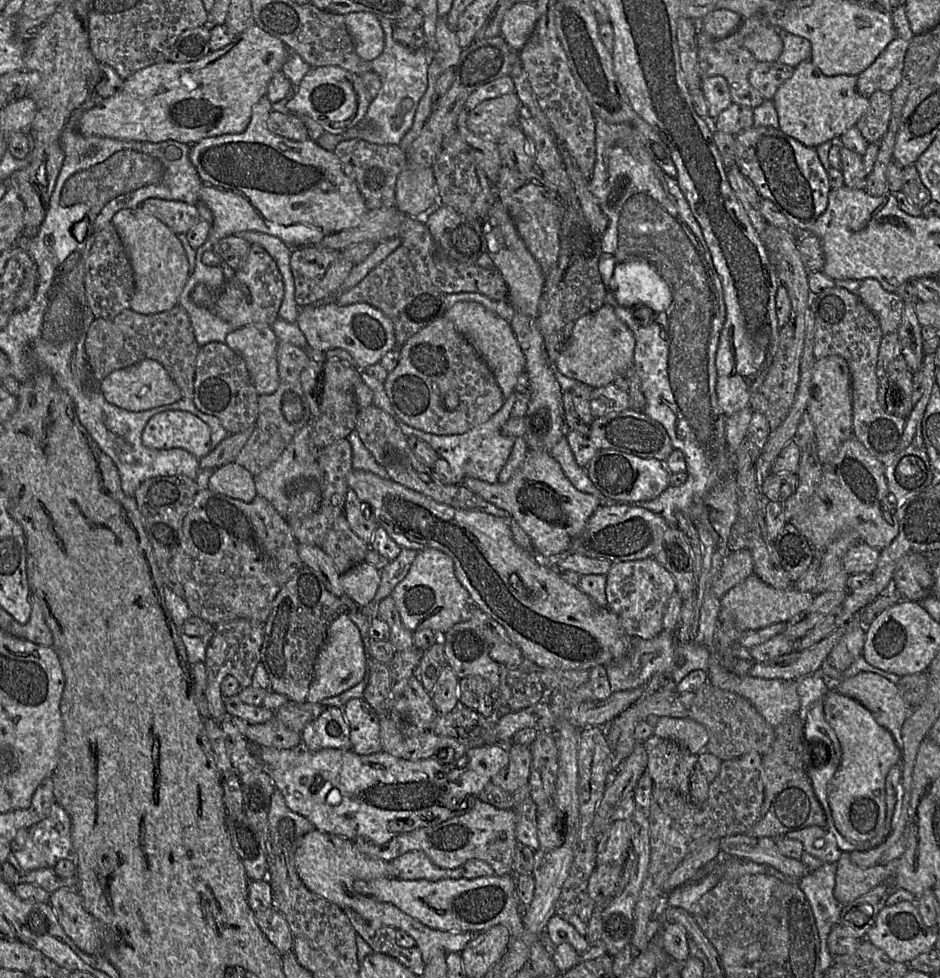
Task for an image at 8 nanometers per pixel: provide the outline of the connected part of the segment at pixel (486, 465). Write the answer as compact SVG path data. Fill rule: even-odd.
M365 373L361 374L361 381L367 385L373 393L373 405L389 414L397 423L406 437L414 436L426 442L432 449L449 464L451 472L461 480L466 478L476 478L489 483L497 482L498 475L506 464L512 447L518 437L503 436L502 426L511 418L511 411L516 400L516 393L511 394L504 402L503 406L491 419L472 430L458 435L434 435L405 424L395 413L391 402L384 389L384 384Z

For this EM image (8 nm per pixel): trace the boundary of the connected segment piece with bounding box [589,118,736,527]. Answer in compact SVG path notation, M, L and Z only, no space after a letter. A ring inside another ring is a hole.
M596 118L595 133L596 159L589 179L589 189L608 219L608 225L603 232L604 255L599 263L600 275L609 290L609 282L617 263L643 260L658 271L670 288L668 306L655 310L645 304L634 308L615 306L615 313L635 336L632 366L641 378L646 399L645 412L663 425L673 447L684 453L687 462L685 473L688 479L684 484L669 486L654 500L627 505L660 515L670 527L676 526L675 513L680 512L687 517L689 527L690 509L703 503L705 495L722 480L730 480L736 476L736 453L728 449L725 432L727 417L718 405L716 394L716 353L726 319L722 282L714 268L701 227L677 180L669 177L651 159L640 134L628 124L608 123L599 118Z

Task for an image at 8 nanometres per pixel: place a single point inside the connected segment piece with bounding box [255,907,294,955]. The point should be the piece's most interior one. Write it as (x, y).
(272, 923)

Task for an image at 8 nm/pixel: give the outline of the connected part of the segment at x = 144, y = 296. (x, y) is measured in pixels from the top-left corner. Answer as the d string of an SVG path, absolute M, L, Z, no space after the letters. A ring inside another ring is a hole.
M140 208L119 210L113 216L112 225L127 252L134 273L135 290L129 309L140 314L155 314L178 306L190 277L188 258L180 237Z

